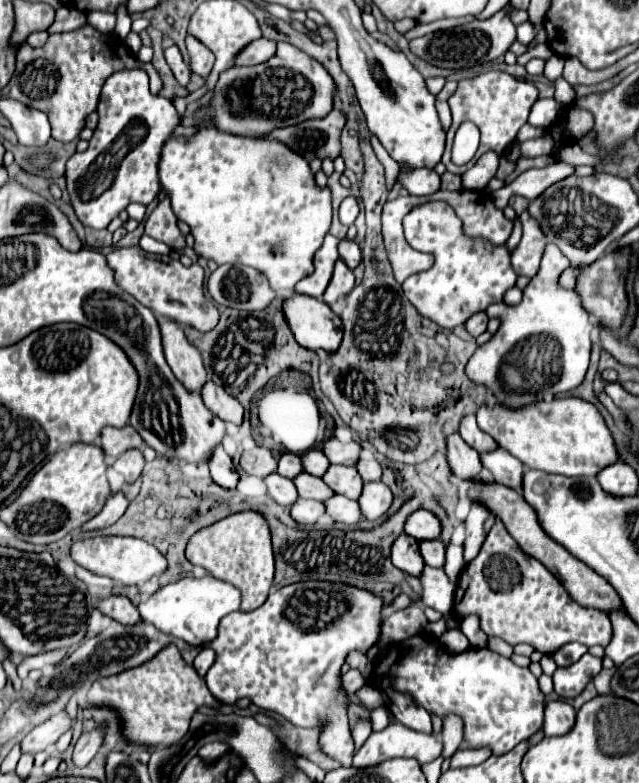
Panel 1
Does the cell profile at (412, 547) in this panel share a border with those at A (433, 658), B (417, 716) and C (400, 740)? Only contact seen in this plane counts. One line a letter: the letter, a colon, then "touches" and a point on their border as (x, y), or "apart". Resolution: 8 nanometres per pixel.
A: apart
B: apart
C: apart

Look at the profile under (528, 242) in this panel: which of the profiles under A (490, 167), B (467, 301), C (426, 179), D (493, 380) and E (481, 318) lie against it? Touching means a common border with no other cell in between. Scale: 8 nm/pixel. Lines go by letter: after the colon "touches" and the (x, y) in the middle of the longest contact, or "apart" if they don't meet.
A: apart
B: touches (512, 266)
C: apart
D: touches (540, 261)
E: apart

